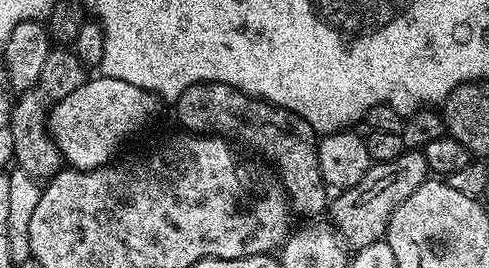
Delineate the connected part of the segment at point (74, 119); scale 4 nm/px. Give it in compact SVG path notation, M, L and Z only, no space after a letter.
M106 77L88 78L87 82L58 100L53 107L53 134L64 160L80 171L94 171L108 166L119 151L119 146L130 135L135 135L151 119L156 96L150 90L129 85L127 79Z

